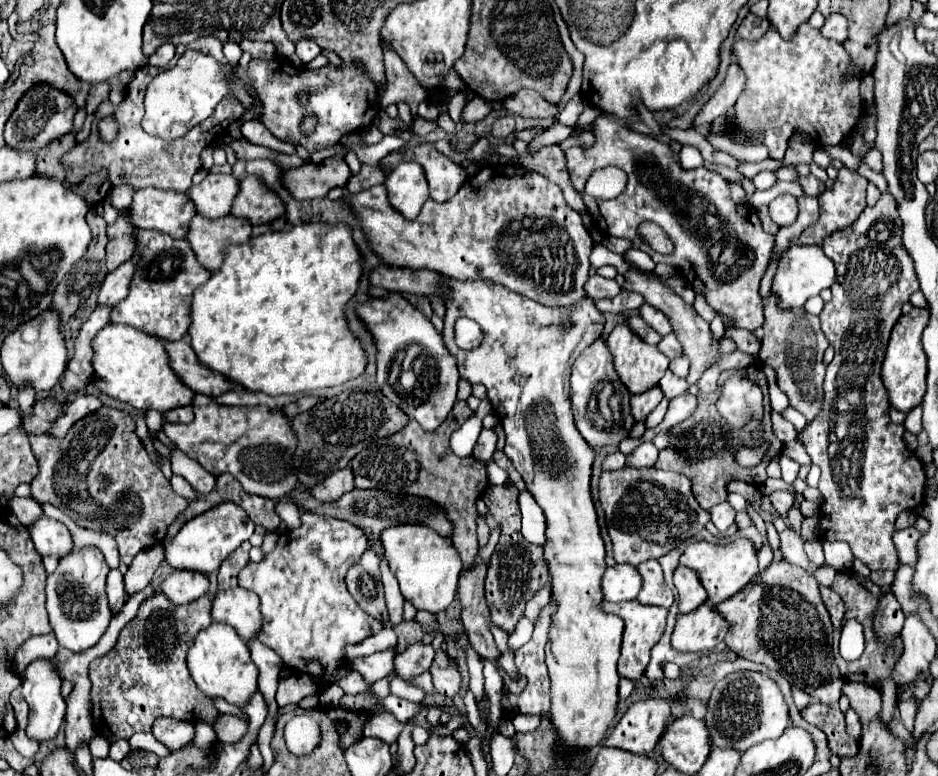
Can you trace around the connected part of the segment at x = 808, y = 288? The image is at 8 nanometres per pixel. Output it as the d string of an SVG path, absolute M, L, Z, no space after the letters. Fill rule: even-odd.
M791 246L779 266L777 274L773 278L773 290L781 298L781 306L793 308L793 306L803 306L807 298L819 294L823 288L831 288L831 284L837 280L833 260L821 252L821 246Z

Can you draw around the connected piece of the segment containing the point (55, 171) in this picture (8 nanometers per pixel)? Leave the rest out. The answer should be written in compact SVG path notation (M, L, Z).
M65 134L65 136L53 140L53 144L47 144L45 148L41 148L41 152L37 152L37 172L45 174L45 176L53 176L57 180L59 178L65 180L67 168L61 164L61 158L75 144L77 144L75 138L71 134Z

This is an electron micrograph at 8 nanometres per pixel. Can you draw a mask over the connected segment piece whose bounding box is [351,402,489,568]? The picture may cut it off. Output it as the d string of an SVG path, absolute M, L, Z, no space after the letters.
M455 402L449 418L435 430L423 432L423 428L411 420L401 432L383 440L381 446L371 446L361 450L351 460L351 470L355 476L355 488L377 488L385 492L405 492L415 496L425 496L443 506L449 518L455 520L453 544L463 560L463 568L471 568L477 562L477 534L475 534L475 500L489 486L485 462L475 458L457 458L449 448L449 436L457 430L471 410L465 402Z

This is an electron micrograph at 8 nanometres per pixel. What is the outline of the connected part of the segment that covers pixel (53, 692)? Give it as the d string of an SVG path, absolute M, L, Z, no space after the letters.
M37 658L25 668L21 688L23 688L23 698L31 708L31 716L29 716L31 722L27 726L29 738L35 738L37 742L45 742L57 736L65 718L65 700L61 696L61 684L63 684L63 678L59 674L55 658Z

